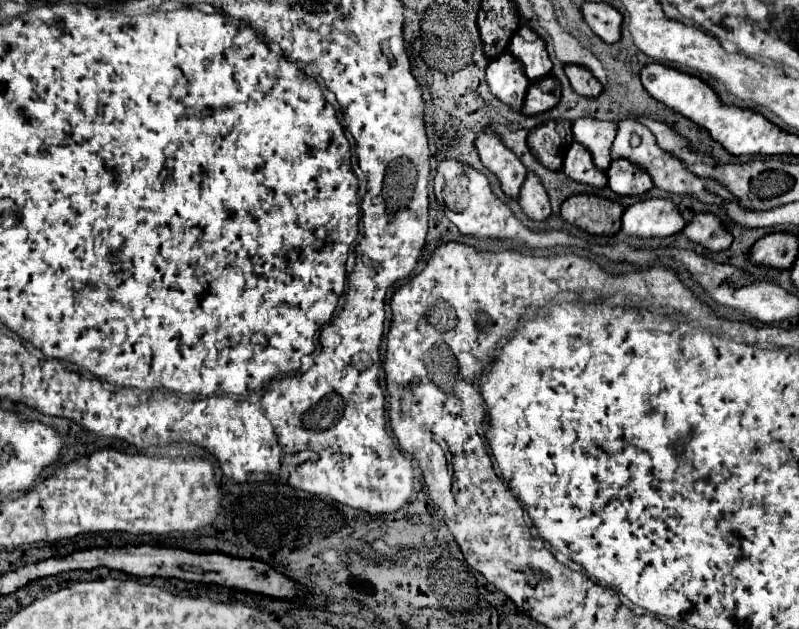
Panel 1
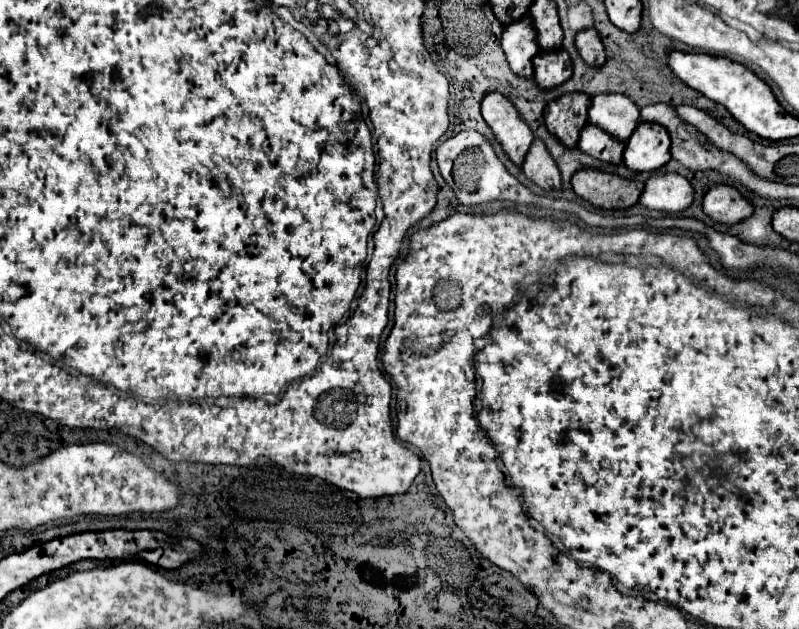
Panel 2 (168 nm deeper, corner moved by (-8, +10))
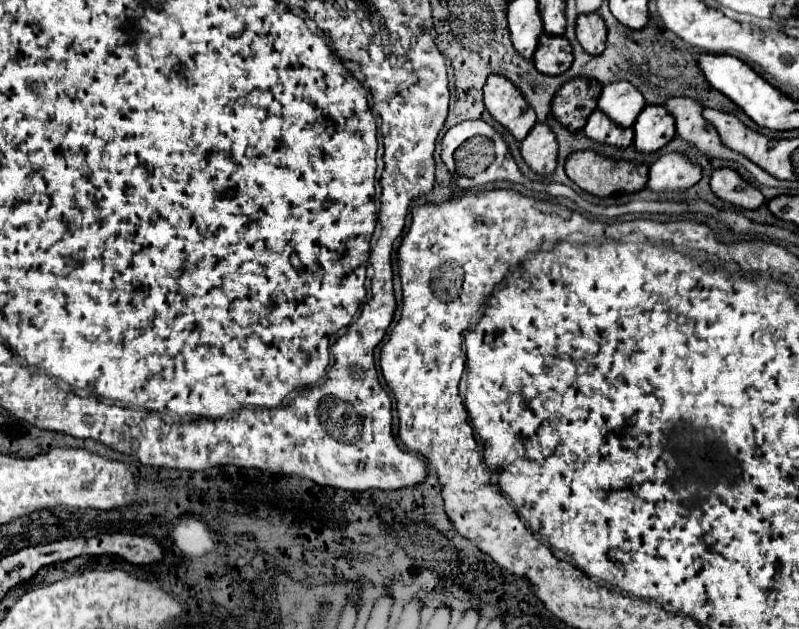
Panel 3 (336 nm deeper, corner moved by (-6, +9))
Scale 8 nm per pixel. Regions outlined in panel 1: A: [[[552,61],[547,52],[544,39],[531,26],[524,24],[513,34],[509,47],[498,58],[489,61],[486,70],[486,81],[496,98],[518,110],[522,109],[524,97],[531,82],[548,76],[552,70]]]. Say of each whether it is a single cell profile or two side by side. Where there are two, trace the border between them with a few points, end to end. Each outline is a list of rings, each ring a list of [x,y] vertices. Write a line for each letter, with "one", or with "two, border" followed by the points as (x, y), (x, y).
A: two, border (507, 50), (522, 64), (524, 73), (530, 82)

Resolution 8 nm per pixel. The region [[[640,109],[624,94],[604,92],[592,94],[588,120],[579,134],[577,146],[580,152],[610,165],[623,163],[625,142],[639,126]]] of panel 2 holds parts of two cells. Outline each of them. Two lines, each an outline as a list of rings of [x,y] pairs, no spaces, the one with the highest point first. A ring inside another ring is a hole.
[[[594,93],[587,123],[598,126],[619,142],[625,143],[639,126],[640,109],[624,94]]]
[[[586,123],[584,129],[580,131],[578,139],[580,152],[591,156],[595,160],[618,165],[623,163],[623,153],[625,143],[616,140],[598,126]]]

